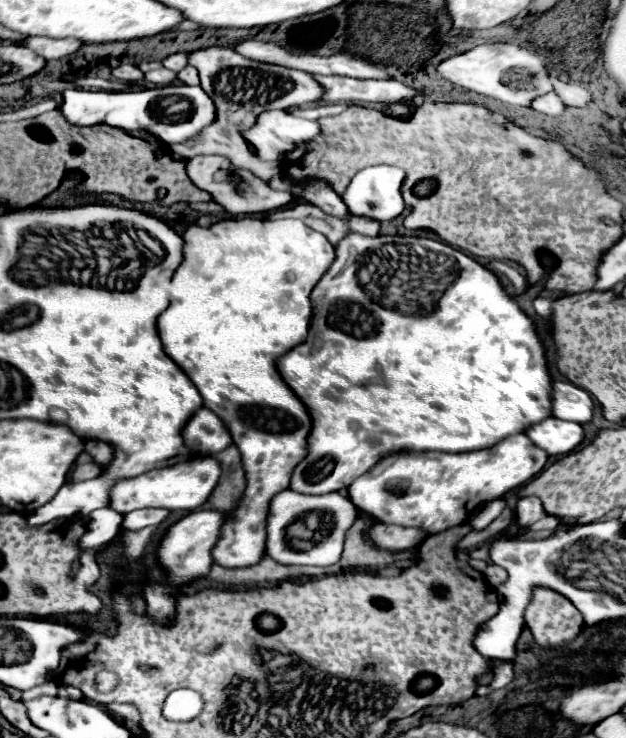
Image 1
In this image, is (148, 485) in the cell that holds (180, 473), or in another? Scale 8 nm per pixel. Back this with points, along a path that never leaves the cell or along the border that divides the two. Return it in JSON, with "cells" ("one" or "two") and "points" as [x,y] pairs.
{"cells":"one","points":[[164,483]]}

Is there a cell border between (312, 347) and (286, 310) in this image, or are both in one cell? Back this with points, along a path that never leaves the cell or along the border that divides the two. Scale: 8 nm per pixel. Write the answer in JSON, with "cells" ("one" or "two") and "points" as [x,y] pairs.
{"cells":"two","points":[[276,365],[276,361],[284,353],[290,352],[290,349],[306,341],[312,318],[310,295],[317,285]]}

